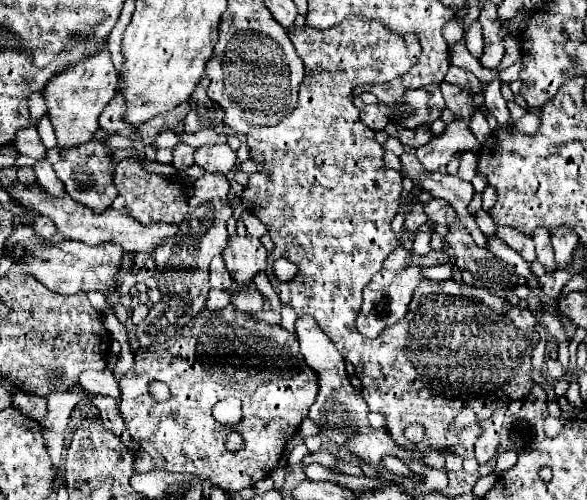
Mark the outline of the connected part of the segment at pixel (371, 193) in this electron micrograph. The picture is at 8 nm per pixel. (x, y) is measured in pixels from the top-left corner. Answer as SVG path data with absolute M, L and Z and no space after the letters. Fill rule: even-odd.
M347 18L341 26L325 32L317 32L309 26L291 26L289 38L305 66L299 104L279 124L249 130L247 144L251 160L263 164L263 172L249 176L241 198L249 206L249 212L267 226L269 236L275 242L275 248L267 258L267 278L281 302L291 306L299 318L313 316L321 330L335 342L341 356L353 364L355 374L363 384L361 394L367 400L369 410L385 414L387 430L399 446L417 452L449 452L461 458L473 458L473 444L481 436L483 422L497 410L507 410L509 400L525 398L535 386L531 378L531 350L539 344L535 314L511 306L505 296L489 292L487 288L475 288L453 280L433 282L426 279L415 289L405 318L393 328L385 328L385 336L367 340L353 324L345 324L345 314L353 316L351 302L339 302L339 294L361 292L361 268L373 268L377 260L385 260L393 250L395 236L391 232L391 220L399 208L403 192L401 172L383 166L381 144L375 140L373 130L359 120L359 112L353 104L353 88L369 82L395 80L407 74L417 64L421 46L415 36L407 36L405 40L379 22L365 22L359 18ZM341 204L345 204L345 212L353 212L353 204L357 204L357 208L361 208L361 224L351 222L353 216L341 220ZM359 228L365 228L365 240L359 240ZM273 256L285 256L297 264L297 276L287 282L279 280L271 272ZM461 408L471 408L476 422L465 427L466 430L456 432L453 421ZM415 422L425 426L425 438L417 446L403 434L405 426Z

